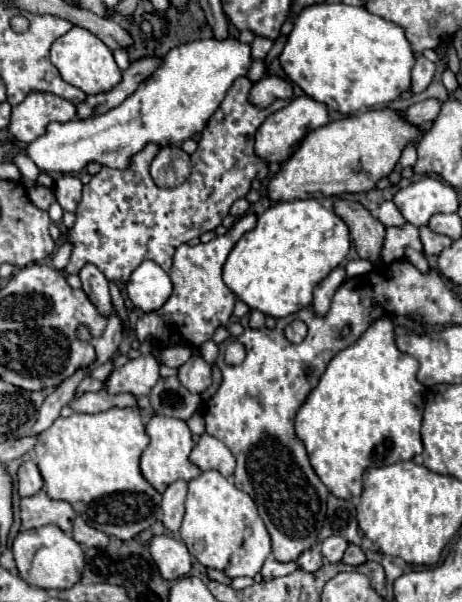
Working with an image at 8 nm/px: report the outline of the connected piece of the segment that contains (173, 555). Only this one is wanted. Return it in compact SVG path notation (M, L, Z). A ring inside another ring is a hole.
M155 535L149 541L149 551L159 567L159 573L169 579L181 579L191 571L191 555L181 539L171 535Z

